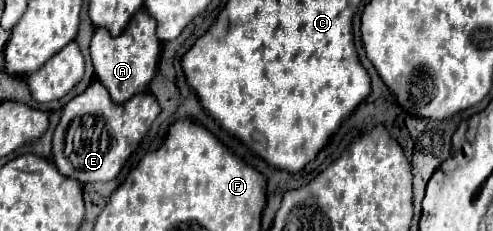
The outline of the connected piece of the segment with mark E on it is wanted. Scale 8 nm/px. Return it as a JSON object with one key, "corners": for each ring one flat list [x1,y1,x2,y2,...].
{"corners":[[94,80,82,94,74,96,64,106,52,140,52,154,58,170,80,184,108,182,116,178,158,114,158,100,150,92,136,94,126,104,116,104,110,100,108,90]]}

